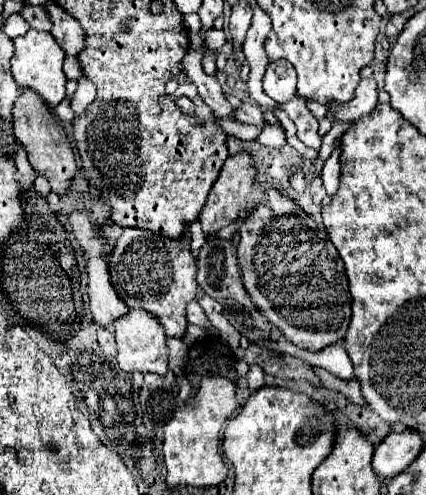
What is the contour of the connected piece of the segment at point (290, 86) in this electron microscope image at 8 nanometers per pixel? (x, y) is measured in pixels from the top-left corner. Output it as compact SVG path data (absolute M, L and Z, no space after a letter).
M280 59L268 65L264 75L264 91L276 103L288 103L296 97L296 71L294 67Z

